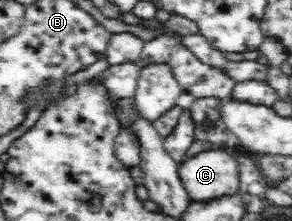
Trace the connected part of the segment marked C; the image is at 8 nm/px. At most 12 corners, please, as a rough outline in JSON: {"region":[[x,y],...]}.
{"region":[[202,151],[180,163],[191,201],[239,194],[239,159]]}

